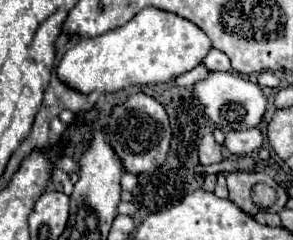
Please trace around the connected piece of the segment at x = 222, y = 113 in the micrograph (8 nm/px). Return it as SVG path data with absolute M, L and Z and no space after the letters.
M208 71L206 79L194 83L194 95L204 107L204 113L208 115L208 119L224 131L256 127L266 111L266 97L262 95L260 87L252 81L242 79L238 73Z

